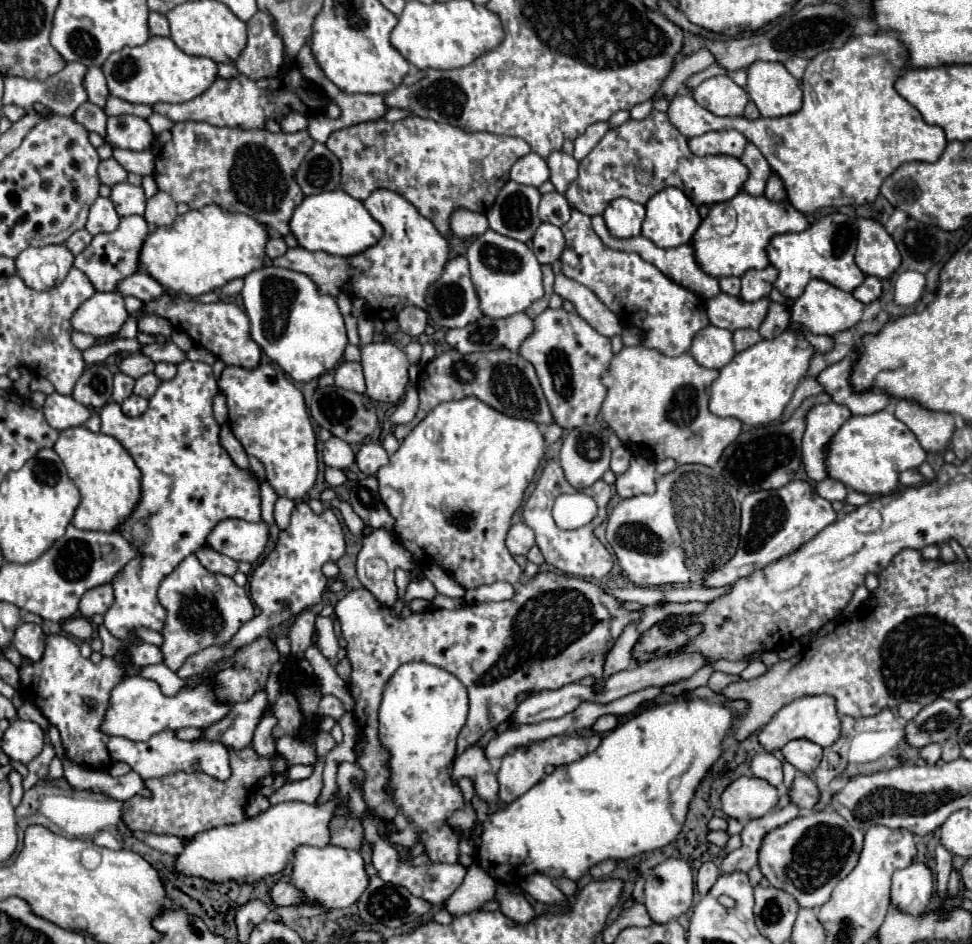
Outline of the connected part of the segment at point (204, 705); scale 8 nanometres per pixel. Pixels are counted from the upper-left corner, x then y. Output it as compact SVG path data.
M130 676L122 680L110 694L108 710L104 714L104 722L100 730L108 736L122 736L128 740L148 740L158 732L164 730L178 730L178 728L208 728L210 724L222 720L228 714L230 706L218 704L214 700L212 686L198 686L194 690L180 690L176 696L166 698L158 684L152 680L144 680L140 676Z

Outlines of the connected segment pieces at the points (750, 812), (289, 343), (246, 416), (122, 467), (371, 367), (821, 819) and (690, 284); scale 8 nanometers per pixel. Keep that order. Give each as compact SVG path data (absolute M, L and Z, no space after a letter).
M740 776L724 788L720 796L722 812L740 822L760 818L770 812L778 802L778 792L772 784L756 776Z
M264 266L244 278L242 302L250 318L250 338L292 380L316 380L340 362L348 344L344 318L336 306L336 298L318 294L316 284L308 276L286 268Z
M258 364L252 370L226 366L218 386L226 394L228 424L234 436L244 446L246 454L262 460L266 478L276 494L292 500L306 496L306 492L316 482L318 458L316 434L302 392L286 378L284 372L276 370L272 364Z
M82 426L62 430L54 450L82 494L72 524L80 530L116 532L120 522L126 522L132 516L132 510L142 498L142 474L132 456L116 438L94 434Z
M370 342L362 346L366 394L376 402L396 404L408 384L410 362L394 342Z
M820 810L816 814L798 816L784 826L770 830L758 850L758 866L762 876L778 890L788 890L800 908L818 908L828 902L832 888L846 878L858 864L864 834L852 828L840 814Z
M594 216L592 218L592 228L596 230L596 234L602 238L602 242L614 250L624 250L624 252L638 252L646 262L652 262L658 270L664 270L664 274L668 274L668 278L672 278L674 282L680 282L682 286L686 286L688 290L692 290L694 294L698 294L700 298L704 300L710 300L714 298L716 294L720 294L720 288L718 288L718 280L704 274L696 260L694 260L694 254L692 254L692 248L688 244L682 244L682 246L676 246L676 248L658 248L652 240L644 238L644 236L634 236L634 238L626 238L626 240L618 240L614 236L610 236L610 232L606 230L606 224L602 220L602 216Z

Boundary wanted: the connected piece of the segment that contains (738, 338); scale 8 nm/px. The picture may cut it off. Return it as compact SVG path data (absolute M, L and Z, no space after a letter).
M744 328L744 330L736 330L734 332L734 348L736 352L744 352L746 348L754 346L756 342L760 342L760 334L756 330L750 330L750 328Z

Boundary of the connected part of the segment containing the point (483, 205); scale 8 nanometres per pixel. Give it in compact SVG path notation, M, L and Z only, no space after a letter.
M408 116L398 122L366 122L360 126L350 126L348 130L336 130L326 142L342 164L340 190L356 200L366 200L376 188L386 188L404 196L424 218L432 220L436 230L450 238L454 236L450 228L450 216L454 210L464 208L470 212L486 214L496 200L500 188L510 180L510 168L514 162L530 152L530 146L522 138L498 136L498 134L468 134L450 124L436 124L418 116Z

